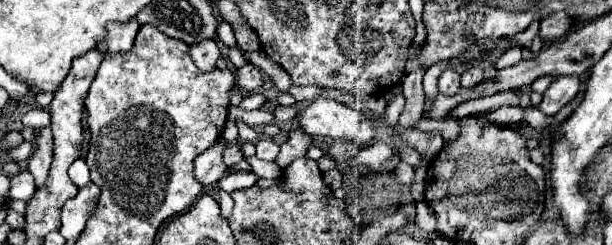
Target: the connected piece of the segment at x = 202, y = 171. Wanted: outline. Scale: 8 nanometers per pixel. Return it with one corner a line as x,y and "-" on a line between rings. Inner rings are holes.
219,140
219,142
215,142
215,146
211,146
211,150
205,150
201,156
195,158
195,178
205,188
217,184
227,170
227,166
223,164
223,158
221,158
223,150
225,150
225,140

